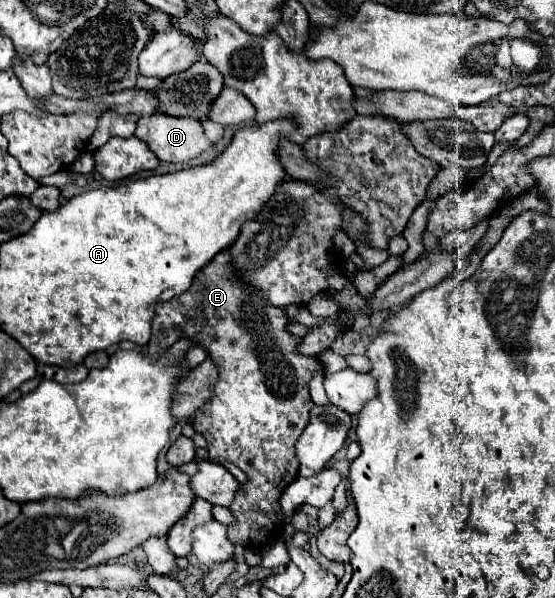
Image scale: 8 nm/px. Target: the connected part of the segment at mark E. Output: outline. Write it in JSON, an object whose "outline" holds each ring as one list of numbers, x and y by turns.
{"outline":[[227,249,215,255,215,259,209,265,205,265,201,273,197,273,187,293,157,305,155,319,151,325,157,341,157,347,153,347,151,335,149,341,151,355,155,355,157,349,171,347,181,337,191,337,193,341,197,341,197,345,209,351,209,357,215,357,215,361,219,361,219,381,215,385,215,393,201,409,197,409,193,427,207,439,209,461,233,463,247,475,247,481,241,483,233,503,229,505,235,523,227,525,227,537,233,545,243,545,255,553,261,553,277,539,283,539,285,523,281,519,279,497,285,485,289,485,299,473,299,461,295,457,295,441,309,425,309,411,315,403,309,395,307,383,311,379,311,371,321,367,321,363,317,357,299,355,297,351,299,339,285,329,287,317,283,309,265,305,265,299,259,291,249,289,235,277,235,267]]}

